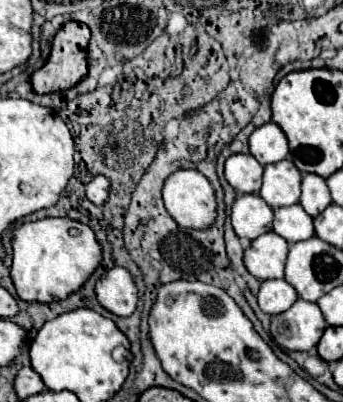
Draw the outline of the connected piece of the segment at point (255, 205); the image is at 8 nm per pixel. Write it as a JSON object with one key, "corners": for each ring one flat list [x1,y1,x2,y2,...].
{"corners":[[240,194,232,206,232,226,240,238,258,238,258,234,266,234,272,230,272,218,274,210,266,204,266,200,260,194]]}

